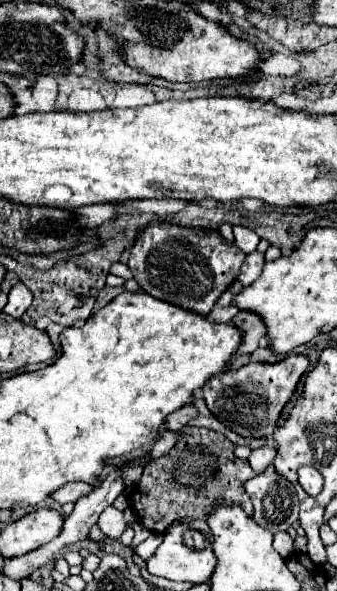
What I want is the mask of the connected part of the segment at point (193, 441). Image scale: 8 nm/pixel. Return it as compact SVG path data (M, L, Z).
M183 427L181 441L163 457L151 461L133 495L131 495L131 507L141 517L139 521L151 531L151 533L165 533L165 529L181 517L195 517L205 519L217 505L239 505L245 509L245 513L253 515L251 499L245 491L245 481L255 475L251 465L243 459L233 457L229 451L231 443L227 437L205 429L205 427Z

